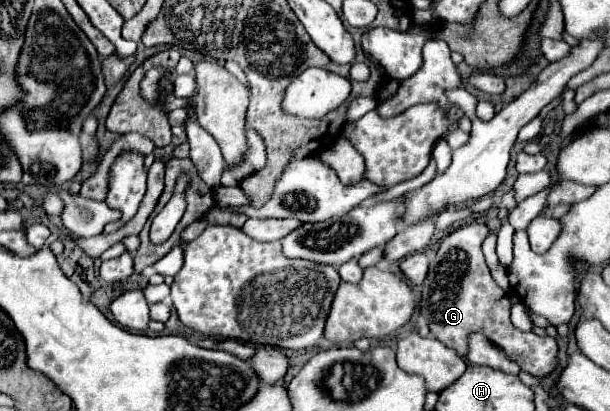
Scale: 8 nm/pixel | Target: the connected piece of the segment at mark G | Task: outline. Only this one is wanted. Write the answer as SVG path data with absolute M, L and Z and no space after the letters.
M470 223L444 237L440 249L430 261L426 281L422 283L420 311L424 311L432 335L446 347L454 349L460 357L466 357L468 335L478 331L504 349L506 357L516 361L522 371L534 377L546 377L556 367L556 341L548 335L542 337L532 331L522 333L510 323L510 299L506 291L494 283L482 253L482 243L488 233L486 225Z

